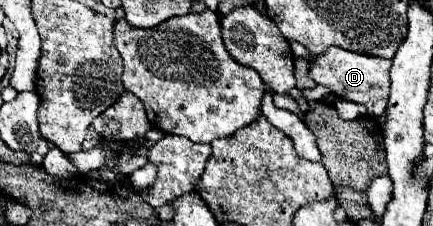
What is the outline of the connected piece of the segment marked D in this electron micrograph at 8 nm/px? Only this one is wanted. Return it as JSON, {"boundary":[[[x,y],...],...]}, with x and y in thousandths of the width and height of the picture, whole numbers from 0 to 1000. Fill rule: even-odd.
{"boundary":[[[672,186],[672,221],[681,248],[704,248],[709,265],[718,265],[714,336],[727,354],[727,372],[760,389],[774,425],[783,425],[792,442],[838,460],[857,513],[871,513],[894,478],[903,265],[820,239],[820,230],[792,221],[783,204],[764,204],[741,248],[718,248],[718,230],[709,212],[700,212],[700,195],[691,195],[691,186]]]}

